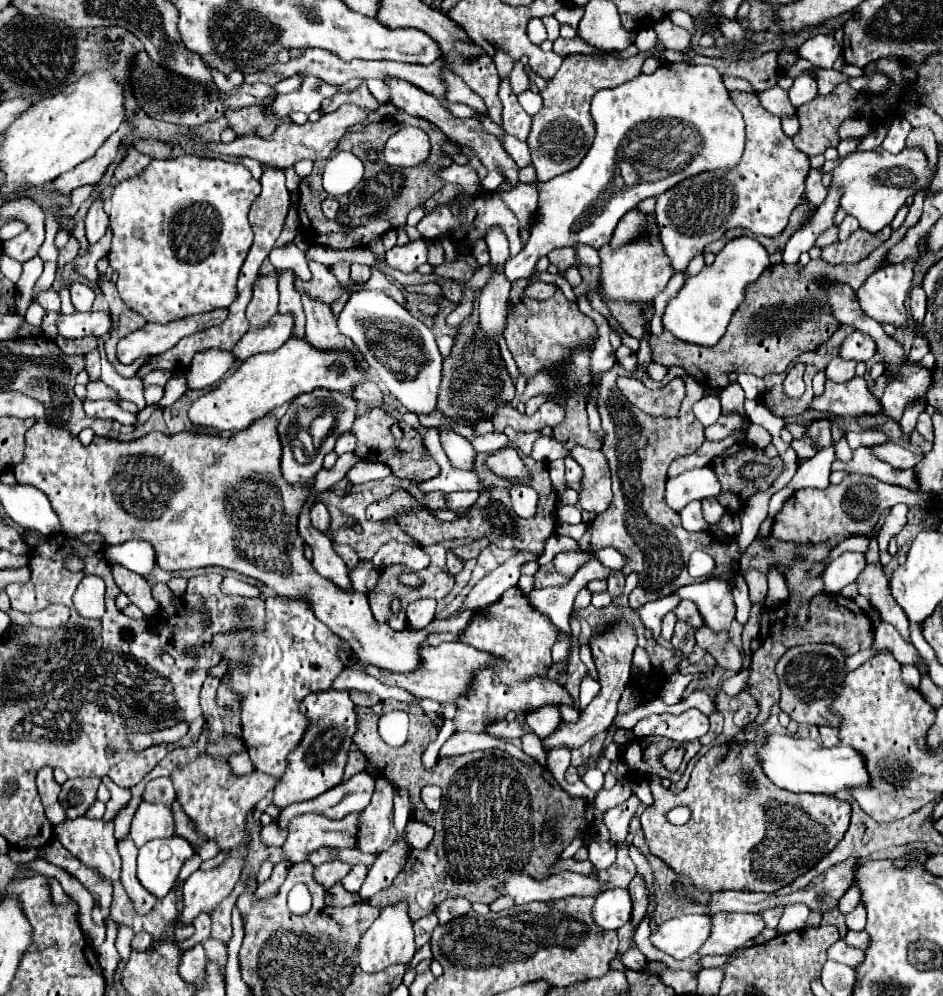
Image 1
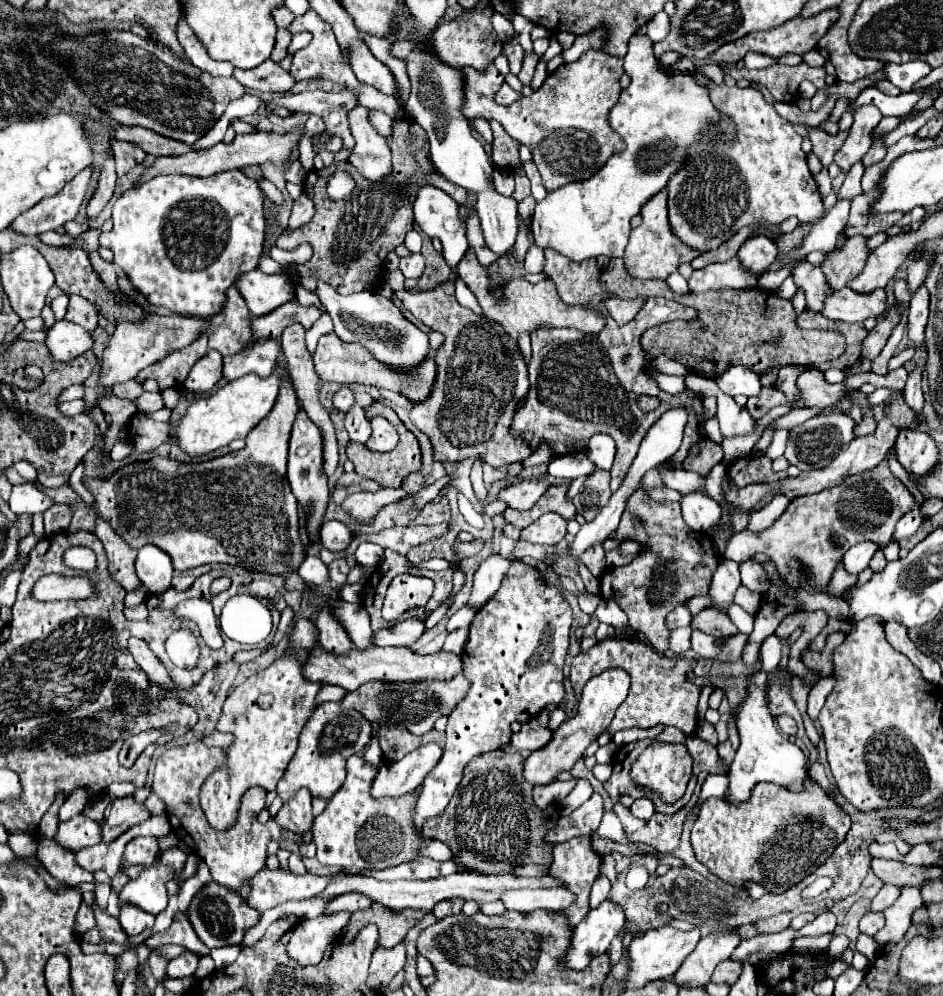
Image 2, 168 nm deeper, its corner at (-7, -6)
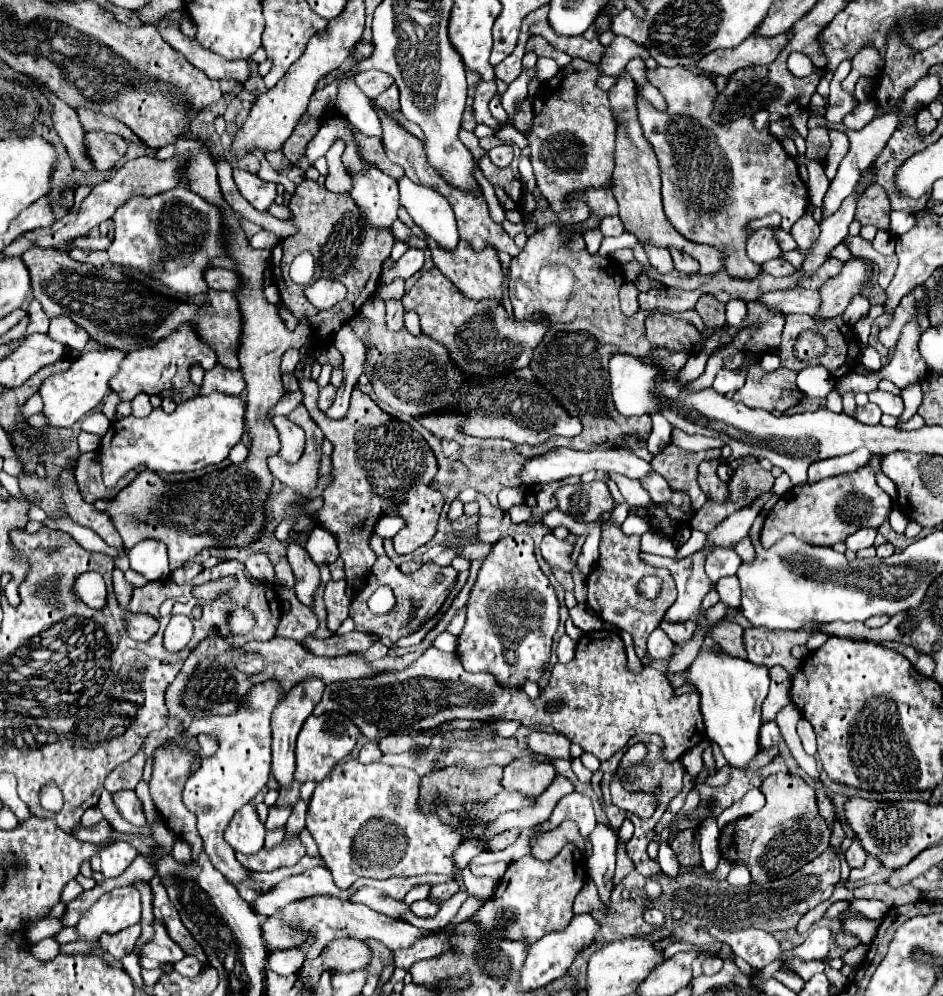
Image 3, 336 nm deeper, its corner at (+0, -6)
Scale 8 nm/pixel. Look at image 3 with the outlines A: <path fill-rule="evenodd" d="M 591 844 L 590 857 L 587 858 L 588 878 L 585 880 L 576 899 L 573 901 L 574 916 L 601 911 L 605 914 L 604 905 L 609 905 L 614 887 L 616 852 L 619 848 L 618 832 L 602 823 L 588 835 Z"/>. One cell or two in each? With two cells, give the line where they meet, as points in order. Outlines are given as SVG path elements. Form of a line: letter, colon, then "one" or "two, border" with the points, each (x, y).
A: two, border (588, 878), (593, 881), (597, 896), (604, 904)

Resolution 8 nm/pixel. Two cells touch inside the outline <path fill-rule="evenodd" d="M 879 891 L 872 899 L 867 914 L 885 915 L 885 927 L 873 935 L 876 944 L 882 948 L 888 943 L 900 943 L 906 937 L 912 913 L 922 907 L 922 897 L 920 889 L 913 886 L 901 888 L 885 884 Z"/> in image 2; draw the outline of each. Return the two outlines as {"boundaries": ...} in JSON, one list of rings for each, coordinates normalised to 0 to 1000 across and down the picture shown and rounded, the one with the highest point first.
{"boundaries":[[[[938,888],[932,895],[929,901],[927,900],[925,903],[919,918],[936,917],[940,912],[944,912],[954,900],[955,891]]],[[[958,890],[954,900],[944,912],[936,916],[938,919],[938,931],[926,939],[932,952],[942,947],[954,947],[963,937],[966,930],[967,917],[978,911],[976,893],[968,890]]]]}

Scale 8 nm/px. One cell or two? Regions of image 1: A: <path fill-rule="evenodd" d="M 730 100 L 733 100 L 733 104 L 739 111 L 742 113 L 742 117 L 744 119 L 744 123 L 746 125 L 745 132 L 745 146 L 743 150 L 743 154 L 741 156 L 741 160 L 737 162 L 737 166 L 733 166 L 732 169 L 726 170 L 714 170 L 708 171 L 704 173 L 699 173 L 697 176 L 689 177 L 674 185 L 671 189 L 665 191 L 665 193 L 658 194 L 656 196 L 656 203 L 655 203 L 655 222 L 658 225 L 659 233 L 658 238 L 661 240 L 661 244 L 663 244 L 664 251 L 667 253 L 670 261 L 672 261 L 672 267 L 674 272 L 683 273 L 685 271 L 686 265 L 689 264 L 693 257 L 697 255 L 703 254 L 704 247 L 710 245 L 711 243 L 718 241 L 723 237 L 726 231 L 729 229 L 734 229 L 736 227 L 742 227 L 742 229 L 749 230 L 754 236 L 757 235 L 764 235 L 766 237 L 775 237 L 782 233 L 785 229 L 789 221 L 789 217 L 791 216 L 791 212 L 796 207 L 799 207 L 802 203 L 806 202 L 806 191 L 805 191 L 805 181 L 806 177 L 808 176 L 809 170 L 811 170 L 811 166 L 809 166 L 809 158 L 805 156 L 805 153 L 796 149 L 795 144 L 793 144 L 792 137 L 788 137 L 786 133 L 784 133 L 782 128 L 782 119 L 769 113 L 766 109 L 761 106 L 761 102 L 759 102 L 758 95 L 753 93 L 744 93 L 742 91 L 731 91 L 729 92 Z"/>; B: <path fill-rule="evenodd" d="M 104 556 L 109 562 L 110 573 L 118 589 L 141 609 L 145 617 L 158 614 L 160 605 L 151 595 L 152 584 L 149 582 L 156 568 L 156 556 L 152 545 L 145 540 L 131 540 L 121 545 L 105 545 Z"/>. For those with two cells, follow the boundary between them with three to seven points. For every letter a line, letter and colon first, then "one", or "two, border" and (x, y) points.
A: one
B: two, border (108, 560), (118, 562), (130, 571), (148, 580)

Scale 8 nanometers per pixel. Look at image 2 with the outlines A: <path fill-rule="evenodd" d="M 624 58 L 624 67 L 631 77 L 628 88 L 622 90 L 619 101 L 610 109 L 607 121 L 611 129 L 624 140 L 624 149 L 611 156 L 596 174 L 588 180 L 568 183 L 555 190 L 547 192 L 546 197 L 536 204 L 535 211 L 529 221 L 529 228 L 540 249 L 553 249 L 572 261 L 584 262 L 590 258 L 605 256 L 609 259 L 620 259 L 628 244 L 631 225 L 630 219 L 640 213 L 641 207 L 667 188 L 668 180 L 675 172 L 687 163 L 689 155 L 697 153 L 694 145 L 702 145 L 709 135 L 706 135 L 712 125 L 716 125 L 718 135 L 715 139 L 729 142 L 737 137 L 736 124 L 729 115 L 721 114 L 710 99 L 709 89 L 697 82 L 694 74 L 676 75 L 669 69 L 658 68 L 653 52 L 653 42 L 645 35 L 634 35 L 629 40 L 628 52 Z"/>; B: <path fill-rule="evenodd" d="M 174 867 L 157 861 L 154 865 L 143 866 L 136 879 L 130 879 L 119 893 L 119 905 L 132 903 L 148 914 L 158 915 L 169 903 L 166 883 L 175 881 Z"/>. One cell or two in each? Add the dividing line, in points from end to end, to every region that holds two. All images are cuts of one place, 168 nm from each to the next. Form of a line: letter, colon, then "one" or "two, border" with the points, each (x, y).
A: one
B: one

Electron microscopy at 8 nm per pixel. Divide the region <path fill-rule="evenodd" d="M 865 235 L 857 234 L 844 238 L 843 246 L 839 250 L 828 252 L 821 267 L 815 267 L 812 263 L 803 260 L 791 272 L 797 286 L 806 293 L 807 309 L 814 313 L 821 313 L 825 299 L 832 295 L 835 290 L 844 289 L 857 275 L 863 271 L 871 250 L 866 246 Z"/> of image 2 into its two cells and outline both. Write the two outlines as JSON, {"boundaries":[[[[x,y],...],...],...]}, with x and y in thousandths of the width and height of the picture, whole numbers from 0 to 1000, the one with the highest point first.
{"boundaries":[[[[917,236],[895,239],[890,251],[878,253],[872,264],[872,272],[882,291],[895,290],[915,272],[924,251],[918,247]]],[[[852,261],[839,273],[845,287],[855,294],[856,310],[863,314],[871,314],[875,300],[882,296],[885,291],[879,288],[878,280],[871,268],[864,268],[861,264]]]]}

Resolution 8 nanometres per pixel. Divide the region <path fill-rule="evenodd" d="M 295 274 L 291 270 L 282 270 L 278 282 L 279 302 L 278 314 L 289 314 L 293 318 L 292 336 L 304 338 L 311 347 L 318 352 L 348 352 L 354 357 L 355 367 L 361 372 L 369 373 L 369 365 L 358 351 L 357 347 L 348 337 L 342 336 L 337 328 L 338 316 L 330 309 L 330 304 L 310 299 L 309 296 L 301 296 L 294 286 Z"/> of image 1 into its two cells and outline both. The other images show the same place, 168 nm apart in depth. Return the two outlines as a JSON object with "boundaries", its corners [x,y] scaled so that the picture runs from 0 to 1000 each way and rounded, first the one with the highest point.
{"boundaries":[[[[299,271],[295,283],[295,315],[306,315],[311,319],[310,337],[322,339],[324,336],[324,316],[320,306],[320,297],[312,287],[313,275],[309,271]]],[[[320,297],[324,316],[323,342],[337,353],[369,353],[375,358],[376,368],[391,374],[391,366],[369,338],[363,337],[357,329],[358,317],[350,310],[350,305]]]]}

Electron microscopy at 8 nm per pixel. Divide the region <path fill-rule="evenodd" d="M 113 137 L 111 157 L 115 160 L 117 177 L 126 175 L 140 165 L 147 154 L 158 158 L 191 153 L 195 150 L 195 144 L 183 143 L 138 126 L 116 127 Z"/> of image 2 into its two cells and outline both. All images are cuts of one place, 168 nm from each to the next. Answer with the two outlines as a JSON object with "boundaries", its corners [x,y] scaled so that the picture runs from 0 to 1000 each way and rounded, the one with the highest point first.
{"boundaries":[[[[126,127],[120,131],[122,141],[140,144],[150,148],[157,156],[163,158],[188,157],[203,154],[207,151],[207,145],[201,146],[164,134],[159,130],[146,127]]],[[[122,140],[118,143],[120,150],[118,158],[122,161],[122,172],[124,178],[134,176],[134,174],[137,174],[139,170],[148,166],[156,156],[150,148],[140,146],[140,144]]]]}

